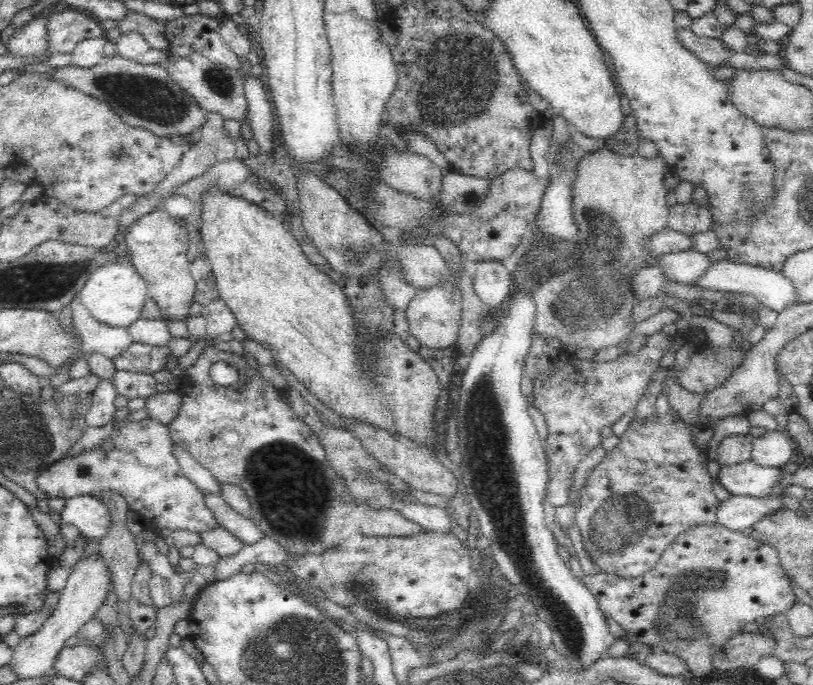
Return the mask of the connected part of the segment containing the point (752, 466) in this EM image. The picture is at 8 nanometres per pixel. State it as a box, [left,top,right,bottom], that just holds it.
[717,461,782,497]

